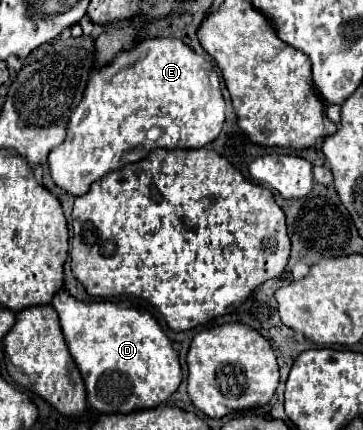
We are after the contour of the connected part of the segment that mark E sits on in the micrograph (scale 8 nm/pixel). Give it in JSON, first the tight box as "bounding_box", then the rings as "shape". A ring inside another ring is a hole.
{"bounding_box":[49,38,225,196],"shape":[[[149,38],[117,54],[111,64],[91,74],[85,94],[69,118],[65,140],[49,152],[51,178],[59,188],[81,196],[95,180],[125,164],[143,160],[155,148],[203,148],[217,138],[223,122],[225,100],[211,62],[177,38]]]}

